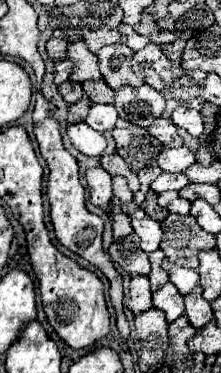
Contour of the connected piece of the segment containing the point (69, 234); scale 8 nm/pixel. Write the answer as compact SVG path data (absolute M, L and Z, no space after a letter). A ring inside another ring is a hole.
M33 116L33 122L35 122L35 136L39 142L39 152L47 160L47 166L51 170L49 172L49 184L47 184L47 196L49 196L49 204L51 204L49 214L51 214L51 222L53 222L57 240L65 248L69 248L71 252L83 256L89 264L97 266L109 278L109 282L111 282L111 304L117 312L117 328L119 328L121 338L127 338L129 336L129 324L127 324L127 316L123 314L123 278L119 276L119 272L111 264L109 254L101 246L103 220L85 208L85 188L79 182L79 162L69 154L69 150L65 150L57 118Z

